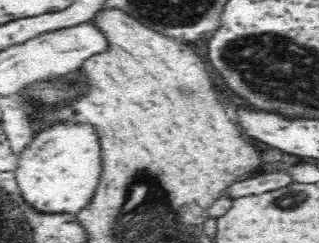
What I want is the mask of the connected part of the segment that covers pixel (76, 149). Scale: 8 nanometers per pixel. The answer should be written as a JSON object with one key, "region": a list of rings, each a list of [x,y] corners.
{"region":[[[58,122],[48,126],[18,155],[19,190],[34,208],[76,214],[94,196],[102,172],[102,145],[94,124]]]}

